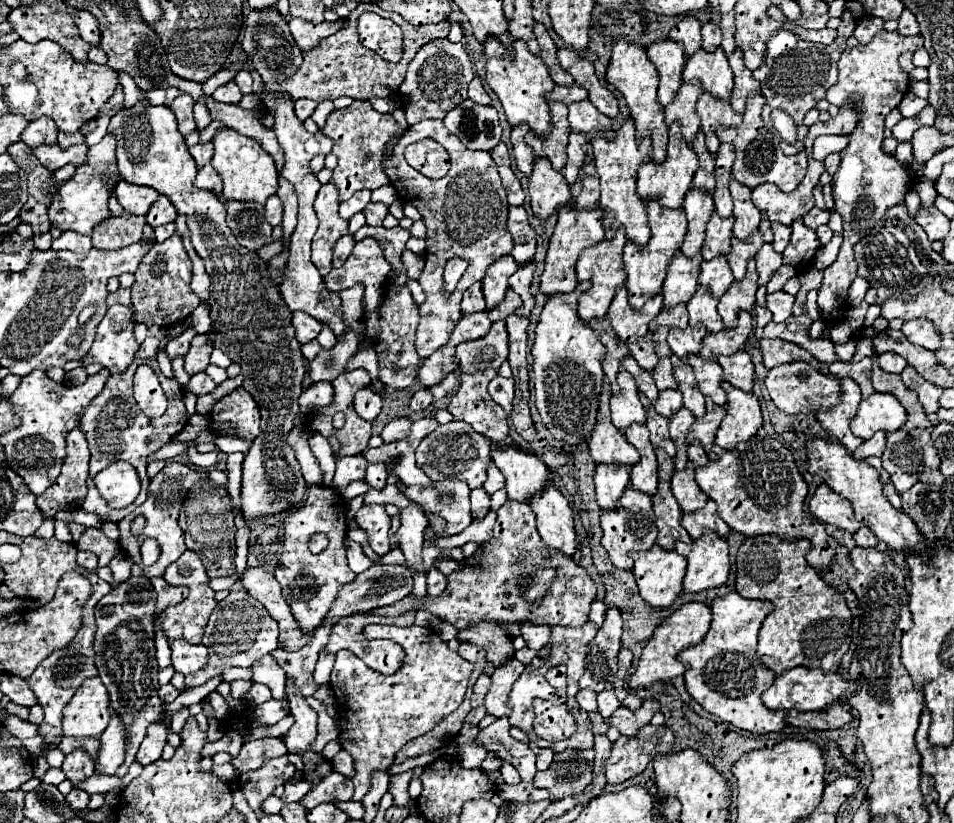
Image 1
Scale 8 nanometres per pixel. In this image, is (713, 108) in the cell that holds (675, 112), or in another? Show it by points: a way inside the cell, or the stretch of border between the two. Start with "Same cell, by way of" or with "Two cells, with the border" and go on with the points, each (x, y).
Two cells, with the border (700, 130), (701, 120), (700, 117), (696, 114), (695, 107), (698, 98), (700, 98), (700, 96), (703, 93)

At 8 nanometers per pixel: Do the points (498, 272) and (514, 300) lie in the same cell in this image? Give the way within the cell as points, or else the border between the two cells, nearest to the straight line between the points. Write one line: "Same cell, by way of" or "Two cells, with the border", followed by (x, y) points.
Two cells, with the border (487, 311), (493, 310), (496, 306), (498, 306), (498, 304), (501, 304), (504, 301), (506, 292), (508, 291), (509, 287)

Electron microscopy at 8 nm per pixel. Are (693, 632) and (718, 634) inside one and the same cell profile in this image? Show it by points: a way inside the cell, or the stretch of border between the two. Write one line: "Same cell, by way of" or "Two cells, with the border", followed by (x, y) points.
Two cells, with the border (684, 676), (687, 666), (677, 659), (678, 654), (686, 648), (697, 646), (704, 640), (704, 636), (708, 633), (711, 624), (712, 613), (709, 606)

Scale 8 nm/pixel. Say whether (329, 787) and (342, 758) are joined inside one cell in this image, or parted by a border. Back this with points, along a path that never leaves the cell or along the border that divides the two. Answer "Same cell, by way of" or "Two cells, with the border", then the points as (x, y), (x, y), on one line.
Two cells, with the border (333, 771), (339, 772), (340, 774), (343, 774), (344, 776), (347, 776), (351, 779)

